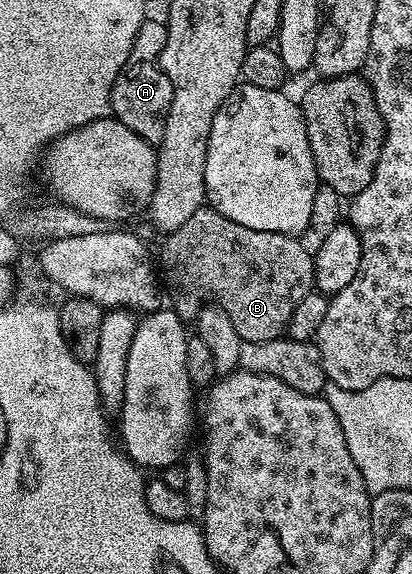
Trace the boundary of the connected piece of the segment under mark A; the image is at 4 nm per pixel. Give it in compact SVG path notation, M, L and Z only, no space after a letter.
M144 19L141 30L133 42L133 50L129 50L125 66L111 91L110 115L129 126L133 134L145 138L145 142L153 146L159 145L161 138L165 138L165 122L169 106L173 102L173 86L159 61L165 50L166 41L166 23L162 19Z

